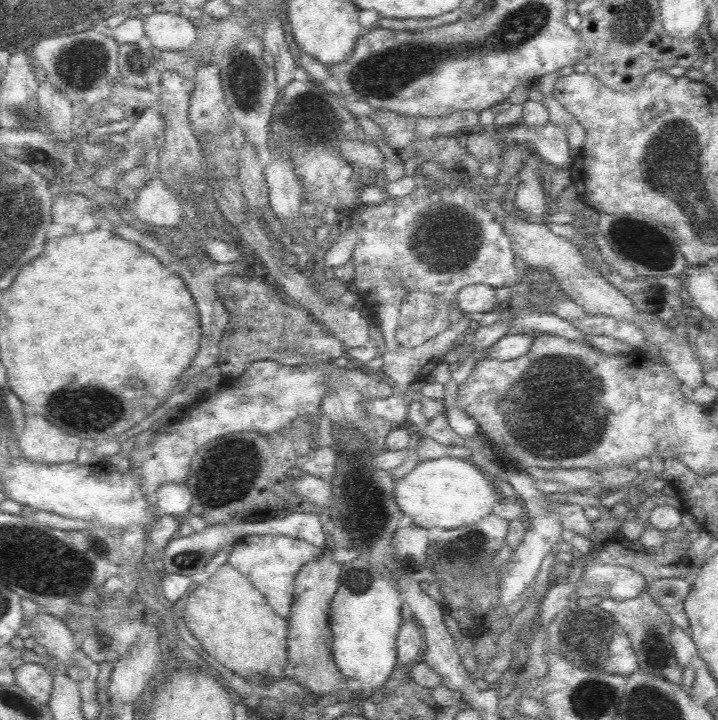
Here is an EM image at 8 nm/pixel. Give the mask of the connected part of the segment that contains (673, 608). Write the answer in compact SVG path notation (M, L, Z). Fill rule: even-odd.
M680 578L658 579L649 585L649 595L661 606L678 628L688 628L689 618L685 613L684 599L691 590L691 582Z

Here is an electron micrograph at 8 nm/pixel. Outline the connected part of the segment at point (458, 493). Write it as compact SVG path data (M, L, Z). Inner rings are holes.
M445 455L439 459L420 462L418 466L414 467L414 470L410 470L402 478L397 479L394 485L394 494L400 511L412 519L412 525L422 529L440 527L444 530L452 530L478 523L482 518L492 514L492 508L500 500L500 492L496 492L498 488L494 488L494 484L490 480L489 475L470 459L459 459Z

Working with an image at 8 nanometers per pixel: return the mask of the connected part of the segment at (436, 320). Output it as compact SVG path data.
M413 292L400 306L400 328L395 330L398 343L411 350L444 332L450 325L448 310L448 303L440 295Z

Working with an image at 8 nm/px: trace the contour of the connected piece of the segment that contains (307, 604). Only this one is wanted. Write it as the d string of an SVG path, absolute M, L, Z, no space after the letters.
M326 549L322 556L306 562L300 568L295 578L294 598L291 606L291 611L287 619L287 675L296 679L298 684L306 689L310 689L316 696L335 695L336 691L341 689L341 686L346 682L340 674L337 666L334 663L331 650L331 628L329 627L329 614L331 604L336 592L341 586L341 569L342 564L336 561L336 557L332 550Z

